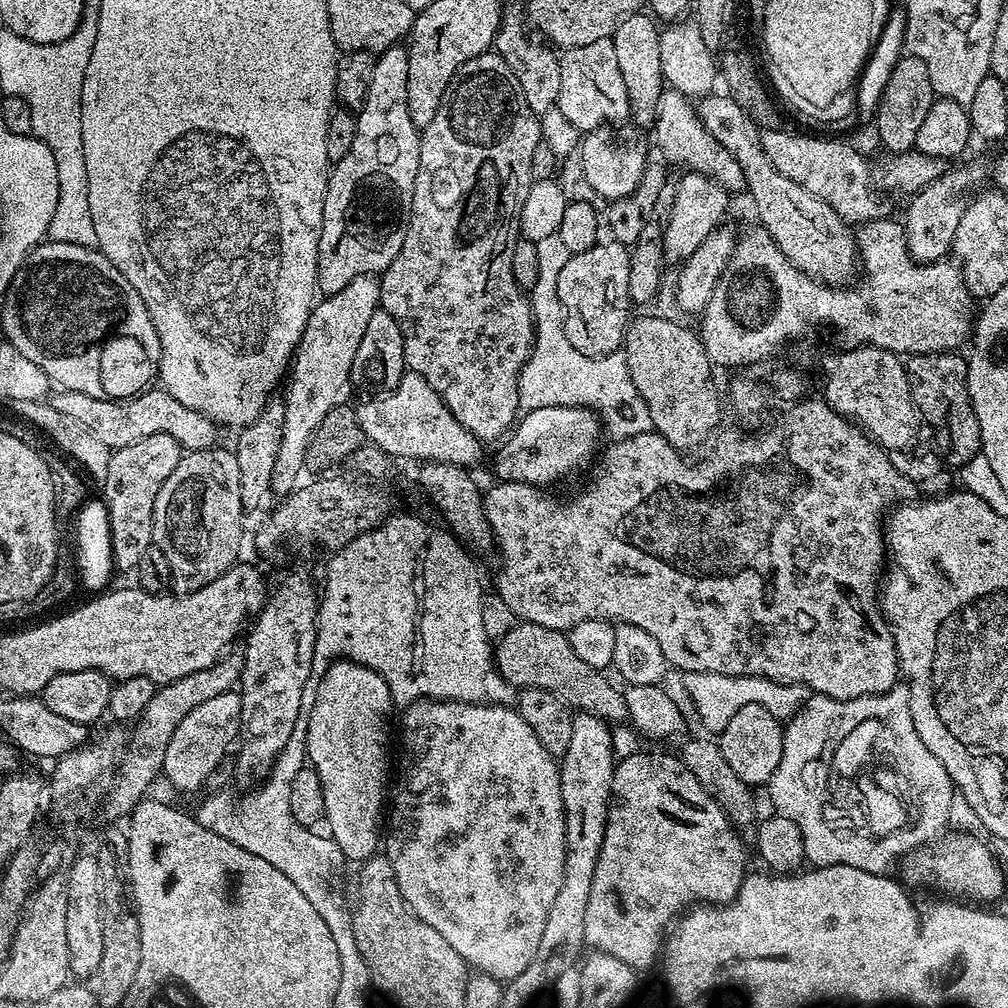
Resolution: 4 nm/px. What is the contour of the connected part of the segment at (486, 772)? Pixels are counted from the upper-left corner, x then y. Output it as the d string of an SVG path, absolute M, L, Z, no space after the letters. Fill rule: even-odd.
M417 700L415 704L409 704L403 709L402 716L404 721L400 724L400 773L397 771L394 776L396 793L392 792L390 796L390 811L386 816L387 832L382 840L382 848L392 864L398 889L413 911L430 926L436 927L456 947L469 966L481 973L495 976L501 982L514 981L526 966L530 966L531 960L537 954L546 918L549 917L554 898L562 887L562 870L566 866L566 822L557 757L548 752L517 709L506 704Z

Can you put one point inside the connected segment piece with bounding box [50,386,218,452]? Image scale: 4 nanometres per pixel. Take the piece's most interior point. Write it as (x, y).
(119, 423)

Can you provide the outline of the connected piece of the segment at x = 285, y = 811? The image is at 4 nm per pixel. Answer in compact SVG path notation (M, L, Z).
M297 726L290 742L286 742L272 763L266 776L268 781L257 792L248 792L233 804L224 792L208 796L201 802L200 809L195 809L194 815L202 826L206 826L206 830L222 834L222 838L234 842L234 846L242 846L242 850L250 850L250 854L258 854L258 858L282 870L282 874L286 874L286 878L290 878L290 882L294 882L294 886L310 898L310 906L322 914L324 921L336 926L340 920L340 900L332 893L332 871L342 860L339 847L331 835L319 836L316 830L299 824L290 806L292 779L305 764L305 729Z

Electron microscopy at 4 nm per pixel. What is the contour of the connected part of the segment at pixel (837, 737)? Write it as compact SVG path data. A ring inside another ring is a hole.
M897 683L895 688L883 692L880 696L863 696L853 700L835 700L829 696L809 695L808 701L787 721L782 742L782 760L778 768L768 779L766 791L772 799L775 815L790 818L798 830L802 830L804 858L809 865L817 868L849 864L858 866L858 870L887 873L888 863L892 856L899 852L908 852L911 848L919 849L933 843L949 827L950 798L954 785L950 774L946 774L946 766L930 754L926 744L918 738L913 729L912 715L908 705L907 683ZM867 720L878 720L885 724L895 724L897 742L902 756L894 757L895 786L898 790L916 791L916 803L909 801L908 811L916 812L916 821L896 833L887 842L877 842L871 838L864 840L844 841L836 832L828 832L828 824L824 821L824 791L828 788L828 771L832 768L832 759L836 756L836 747L843 742L859 724Z

